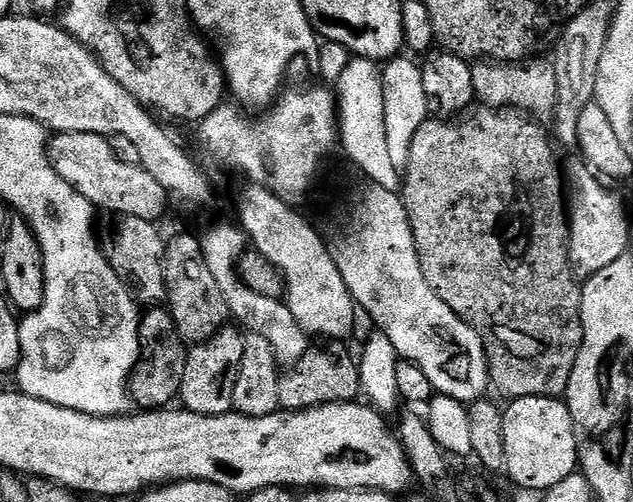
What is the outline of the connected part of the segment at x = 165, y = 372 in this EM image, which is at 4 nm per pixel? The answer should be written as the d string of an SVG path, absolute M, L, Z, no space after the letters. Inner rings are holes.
M154 305L141 312L138 321L138 337L142 348L138 363L132 369L128 390L133 406L138 409L166 409L179 398L184 381L184 361L188 344L180 337L169 310L162 305Z

